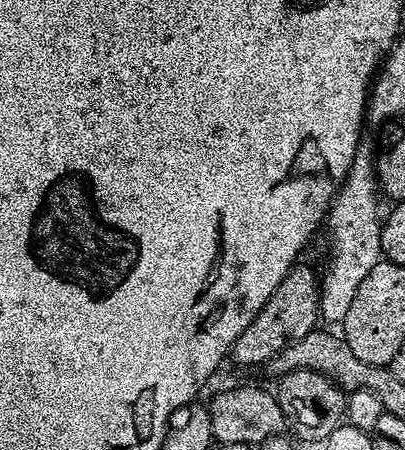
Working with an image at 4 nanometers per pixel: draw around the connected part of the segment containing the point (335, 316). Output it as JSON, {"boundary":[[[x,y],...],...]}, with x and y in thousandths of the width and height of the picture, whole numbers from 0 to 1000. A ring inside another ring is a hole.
{"boundary":[[[896,300],[879,327],[874,358],[849,398],[847,413],[812,462],[815,578],[795,609],[790,636],[790,704],[800,716],[837,722],[847,718],[877,647],[914,602],[946,576],[941,556],[943,471],[933,467],[933,393],[926,378],[928,331],[923,311]]]}

